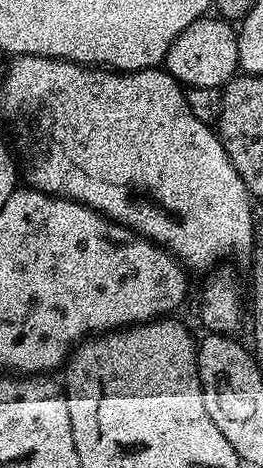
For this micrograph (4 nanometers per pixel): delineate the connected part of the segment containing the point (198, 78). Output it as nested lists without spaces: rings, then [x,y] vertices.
[[[203,17],[192,21],[168,49],[164,60],[165,70],[186,87],[225,88],[239,70],[238,33],[233,22],[221,17]]]

